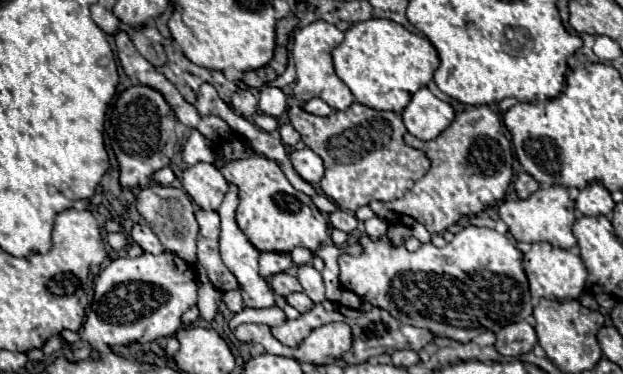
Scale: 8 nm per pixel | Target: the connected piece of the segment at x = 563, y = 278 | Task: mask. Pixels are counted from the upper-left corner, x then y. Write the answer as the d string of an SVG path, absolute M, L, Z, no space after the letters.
M548 242L532 244L530 252L524 254L524 270L530 282L532 296L540 298L558 298L558 300L574 300L582 294L586 284L586 266L582 258L570 250L562 250L556 246L550 246Z

